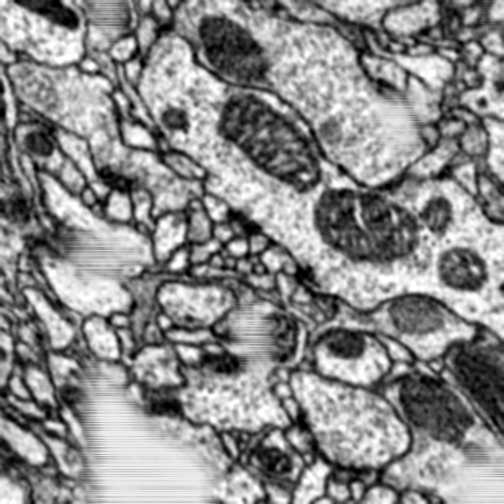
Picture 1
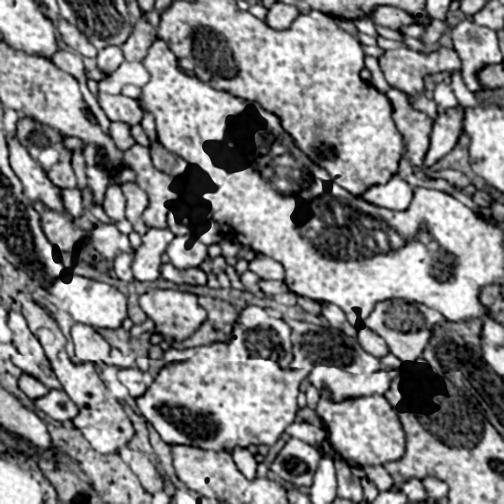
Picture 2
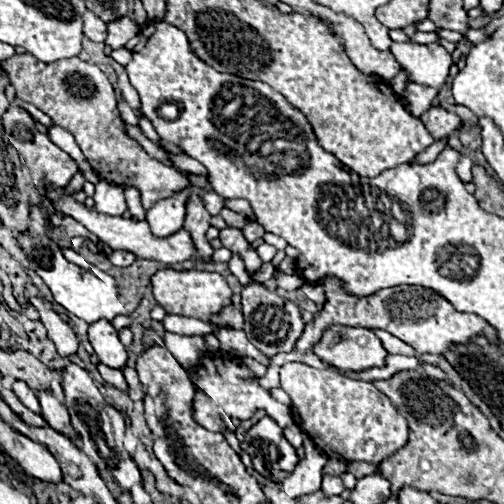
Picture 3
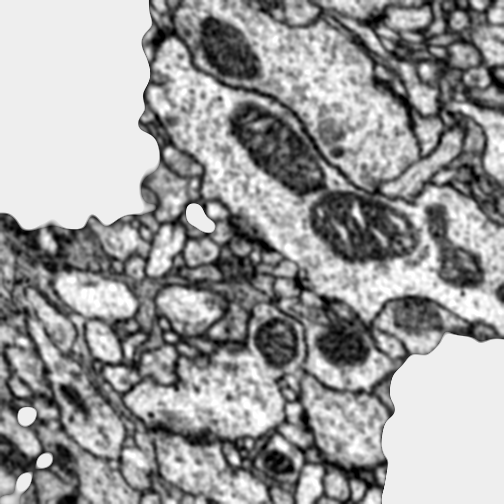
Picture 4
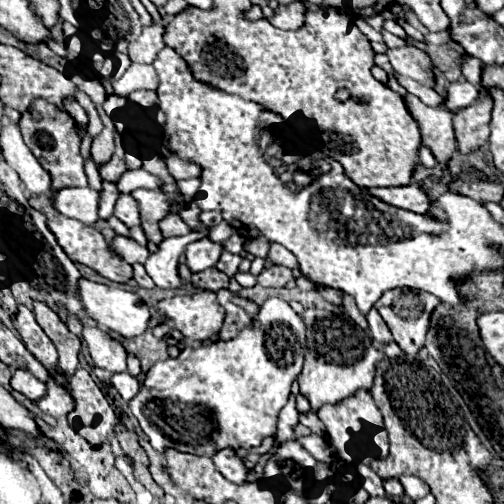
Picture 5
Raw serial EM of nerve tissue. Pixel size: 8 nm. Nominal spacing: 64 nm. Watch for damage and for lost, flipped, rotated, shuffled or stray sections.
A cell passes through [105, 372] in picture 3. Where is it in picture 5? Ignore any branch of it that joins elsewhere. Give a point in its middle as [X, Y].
[128, 388]

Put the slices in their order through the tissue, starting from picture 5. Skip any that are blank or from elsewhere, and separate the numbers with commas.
5, 2, 4, 1, 3

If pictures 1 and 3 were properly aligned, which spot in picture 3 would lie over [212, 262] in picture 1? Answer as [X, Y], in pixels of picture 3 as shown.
[205, 254]

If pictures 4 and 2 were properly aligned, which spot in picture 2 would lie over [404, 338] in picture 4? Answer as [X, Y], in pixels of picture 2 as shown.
[391, 338]

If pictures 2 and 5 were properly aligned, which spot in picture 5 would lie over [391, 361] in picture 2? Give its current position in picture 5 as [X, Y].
[398, 351]

